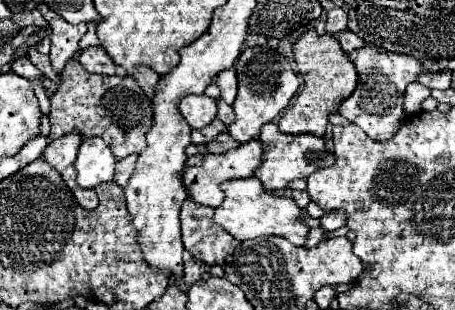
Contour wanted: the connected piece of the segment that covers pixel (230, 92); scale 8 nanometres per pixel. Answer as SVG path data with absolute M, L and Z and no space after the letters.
M230 67L226 71L220 71L218 77L216 77L216 85L222 91L222 99L228 105L232 105L234 99L236 99L236 71L234 71L234 67Z

